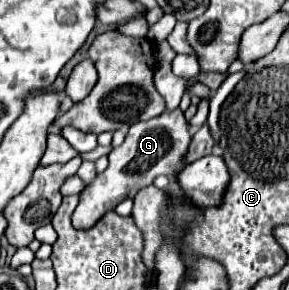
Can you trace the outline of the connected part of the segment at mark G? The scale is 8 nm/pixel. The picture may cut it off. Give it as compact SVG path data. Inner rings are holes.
M181 110L163 112L157 118L131 126L125 142L109 154L109 166L105 168L105 172L97 174L97 178L83 188L79 204L73 212L73 226L77 230L89 230L101 220L105 212L113 210L121 200L129 198L129 194L133 198L141 188L151 186L155 176L173 176L177 170L183 168L183 154L187 152L189 142L191 134Z

